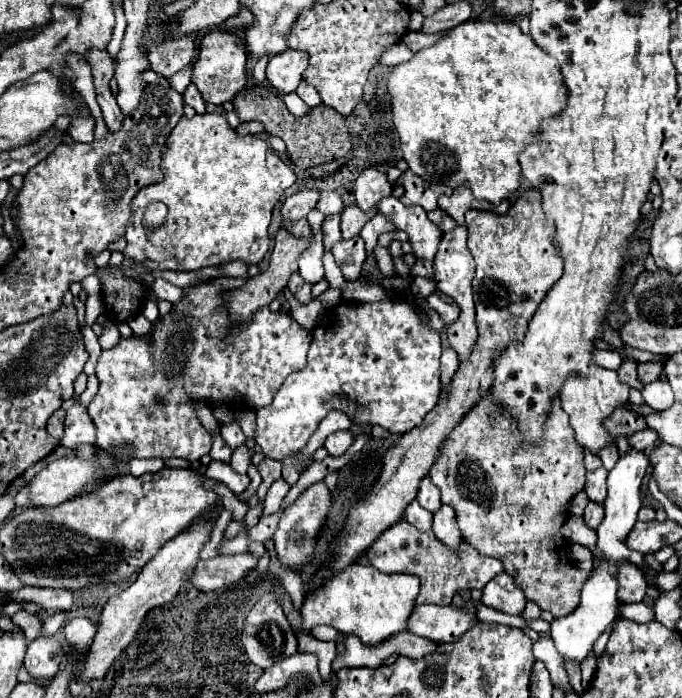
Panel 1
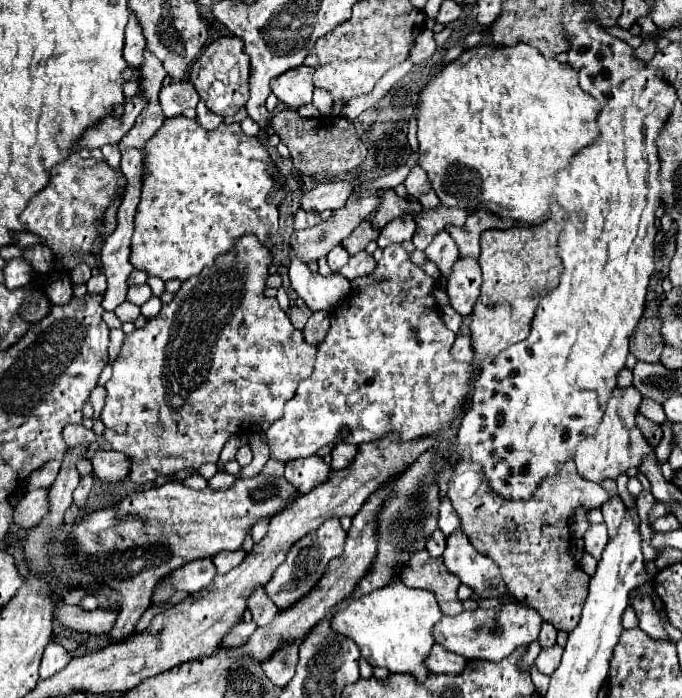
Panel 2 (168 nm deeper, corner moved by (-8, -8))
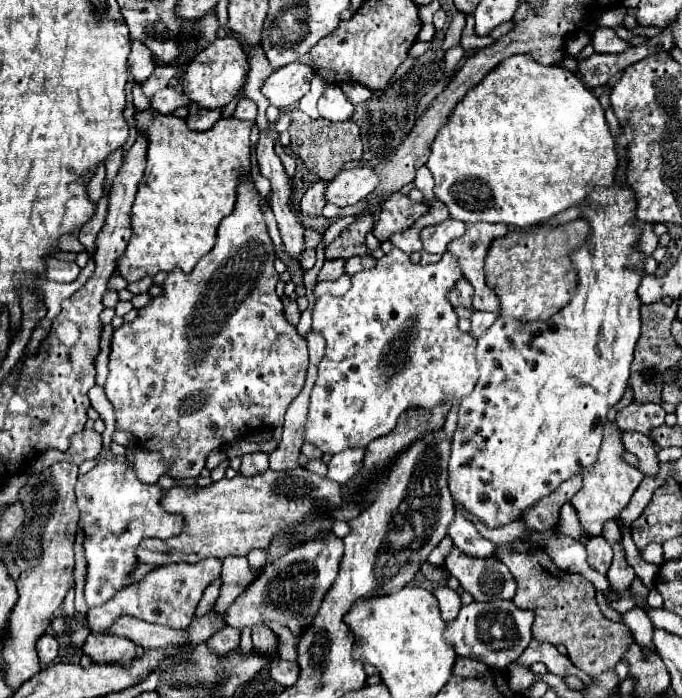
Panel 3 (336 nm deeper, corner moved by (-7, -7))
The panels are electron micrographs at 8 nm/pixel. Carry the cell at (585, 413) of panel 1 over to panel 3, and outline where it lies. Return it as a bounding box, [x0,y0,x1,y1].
[571,421,643,537]

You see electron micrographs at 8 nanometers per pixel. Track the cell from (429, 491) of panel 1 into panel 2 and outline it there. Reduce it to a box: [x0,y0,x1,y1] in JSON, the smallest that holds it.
[438,498,462,536]

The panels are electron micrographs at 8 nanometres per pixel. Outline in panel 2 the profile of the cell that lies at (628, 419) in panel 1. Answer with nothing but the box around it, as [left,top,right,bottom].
[636,414,662,446]

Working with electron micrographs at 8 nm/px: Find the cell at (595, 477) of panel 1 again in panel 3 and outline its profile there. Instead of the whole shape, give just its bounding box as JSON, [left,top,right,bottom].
[607,543,635,591]

